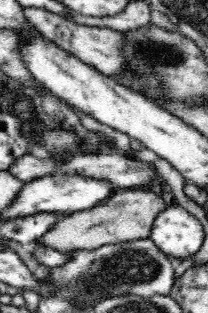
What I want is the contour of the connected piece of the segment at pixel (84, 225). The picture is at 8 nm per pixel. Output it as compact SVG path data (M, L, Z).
M147 188L116 190L92 209L75 211L59 220L35 241L32 255L38 261L39 250L94 250L107 244L150 239L153 220L166 207L169 200L164 195L158 197Z

